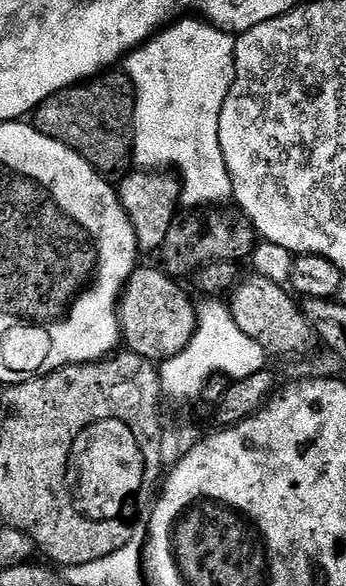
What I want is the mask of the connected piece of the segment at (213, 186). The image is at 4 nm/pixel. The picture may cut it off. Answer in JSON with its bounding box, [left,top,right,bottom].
[126,18,237,210]

